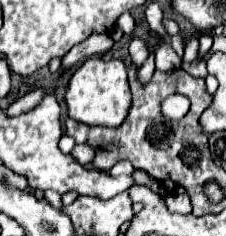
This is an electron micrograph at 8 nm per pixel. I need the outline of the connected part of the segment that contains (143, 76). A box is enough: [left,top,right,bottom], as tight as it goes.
[137,50,155,84]

